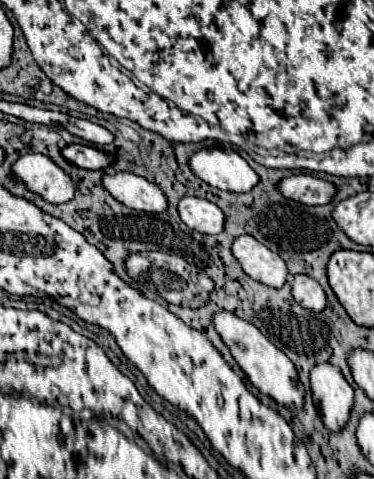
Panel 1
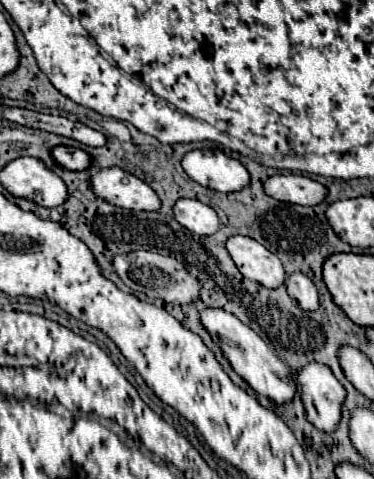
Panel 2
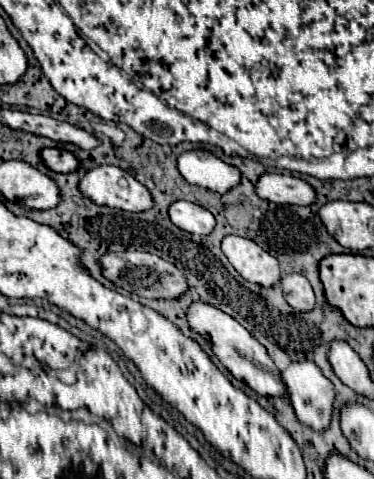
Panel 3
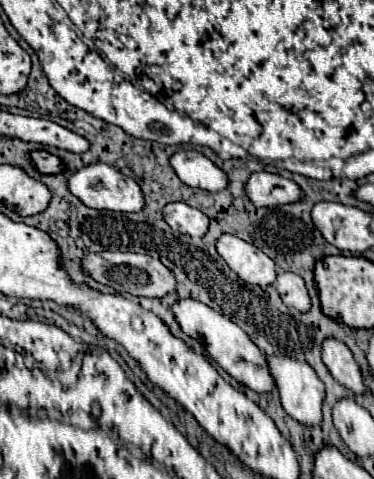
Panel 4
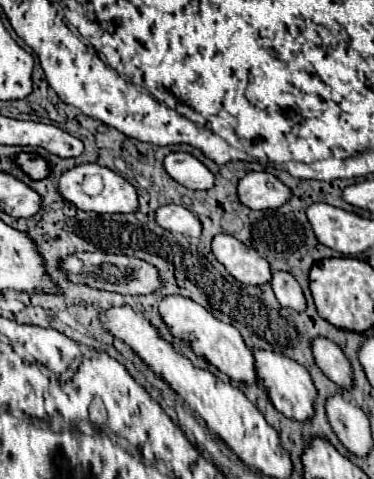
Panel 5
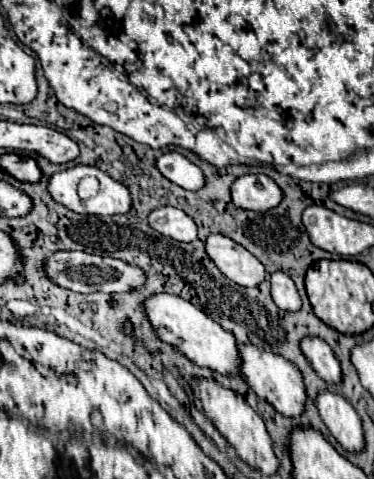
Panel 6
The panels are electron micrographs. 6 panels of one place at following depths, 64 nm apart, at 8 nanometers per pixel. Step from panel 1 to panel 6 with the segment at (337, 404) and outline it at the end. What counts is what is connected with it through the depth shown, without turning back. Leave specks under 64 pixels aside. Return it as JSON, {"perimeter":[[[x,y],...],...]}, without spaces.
{"perimeter":[[[240,344],[240,374],[254,390],[254,394],[266,402],[270,402],[284,416],[298,416],[304,410],[304,382],[300,370],[274,352],[266,352],[264,348],[256,348],[252,344]]]}

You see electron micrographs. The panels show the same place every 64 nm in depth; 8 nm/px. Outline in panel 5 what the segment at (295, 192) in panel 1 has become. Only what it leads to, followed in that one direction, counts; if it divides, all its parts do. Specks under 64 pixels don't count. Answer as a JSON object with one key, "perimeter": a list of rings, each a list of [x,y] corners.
{"perimeter":[[[250,172],[238,184],[238,200],[252,210],[272,210],[290,198],[288,186],[268,172]]]}

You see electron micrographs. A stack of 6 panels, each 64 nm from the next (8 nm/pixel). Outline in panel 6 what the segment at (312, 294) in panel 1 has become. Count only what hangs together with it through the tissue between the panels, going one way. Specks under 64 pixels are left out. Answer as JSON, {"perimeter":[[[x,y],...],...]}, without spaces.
{"perimeter":[[[274,272],[272,274],[270,294],[272,294],[272,300],[276,302],[276,306],[282,308],[282,310],[292,310],[294,312],[302,306],[294,282],[284,272]]]}

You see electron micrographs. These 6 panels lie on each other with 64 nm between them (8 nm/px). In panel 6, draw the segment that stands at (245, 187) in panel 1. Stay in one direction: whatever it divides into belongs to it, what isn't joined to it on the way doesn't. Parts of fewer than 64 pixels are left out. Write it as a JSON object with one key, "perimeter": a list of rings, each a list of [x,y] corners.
{"perimeter":[[[166,152],[156,158],[156,168],[164,178],[186,190],[198,190],[204,184],[202,170],[178,152]]]}

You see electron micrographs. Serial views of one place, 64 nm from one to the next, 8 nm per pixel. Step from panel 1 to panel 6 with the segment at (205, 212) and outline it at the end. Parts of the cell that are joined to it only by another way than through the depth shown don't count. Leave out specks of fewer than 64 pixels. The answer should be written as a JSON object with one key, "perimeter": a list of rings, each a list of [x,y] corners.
{"perimeter":[[[174,206],[156,208],[148,214],[148,224],[156,232],[160,232],[166,238],[178,240],[178,242],[192,242],[196,240],[196,224],[194,220],[184,214],[182,210]]]}

